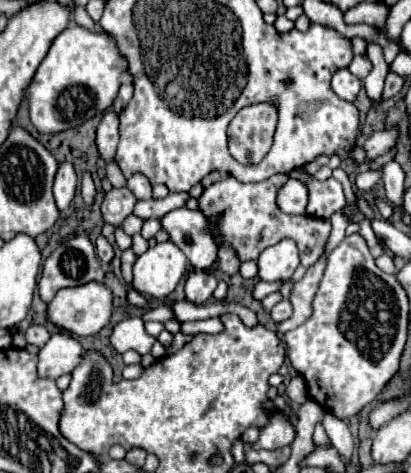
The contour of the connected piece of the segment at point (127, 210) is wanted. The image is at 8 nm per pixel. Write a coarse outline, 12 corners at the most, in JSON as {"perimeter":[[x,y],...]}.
{"perimeter":[[128,187],[112,189],[102,201],[104,221],[114,227],[132,213]]}

